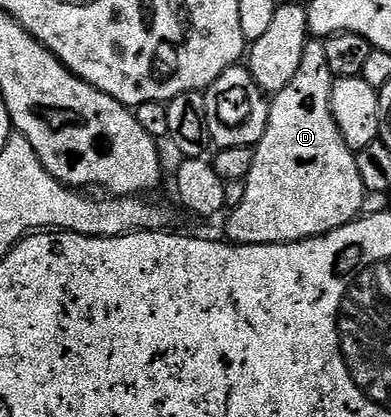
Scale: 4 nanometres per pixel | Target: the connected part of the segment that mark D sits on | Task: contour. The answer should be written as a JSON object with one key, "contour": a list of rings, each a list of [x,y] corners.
{"contour":[[[307,42],[304,57],[300,61],[300,69],[296,69],[296,77],[292,77],[292,81],[288,81],[288,85],[284,85],[284,89],[273,96],[266,132],[261,141],[254,147],[254,160],[252,161],[252,169],[246,178],[244,201],[240,201],[240,205],[236,205],[229,212],[230,220],[226,223],[225,235],[229,242],[235,245],[245,245],[247,243],[295,243],[301,239],[315,239],[318,235],[327,235],[330,231],[335,231],[344,225],[353,223],[355,219],[363,214],[362,202],[368,199],[368,192],[364,181],[360,181],[360,169],[356,165],[356,153],[346,144],[336,121],[332,117],[332,101],[330,98],[332,97],[334,81],[334,75],[328,69],[328,53],[326,52],[325,42]]]}

